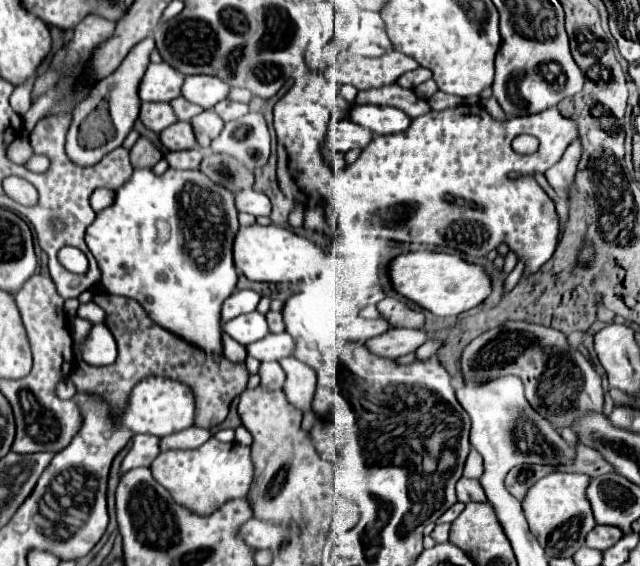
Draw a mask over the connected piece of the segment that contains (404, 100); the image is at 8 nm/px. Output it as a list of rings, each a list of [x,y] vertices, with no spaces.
[[[389,84],[373,90],[357,92],[355,104],[377,104],[377,106],[393,106],[403,110],[407,116],[417,118],[431,112],[431,106],[425,98],[419,98],[415,90],[403,88],[399,84]]]

